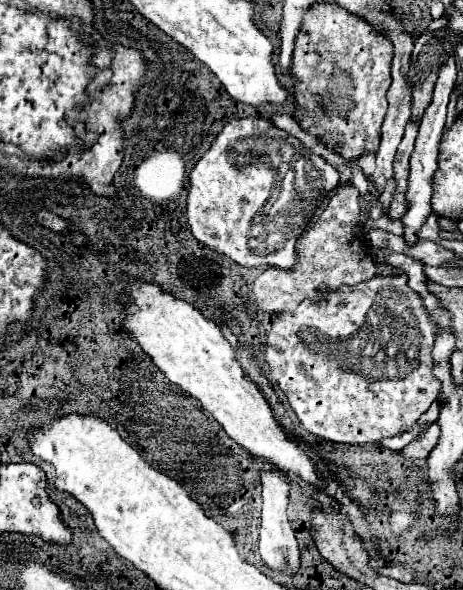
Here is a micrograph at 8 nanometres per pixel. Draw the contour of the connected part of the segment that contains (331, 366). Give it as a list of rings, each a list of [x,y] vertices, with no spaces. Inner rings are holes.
[[[404,274],[380,276],[336,292],[318,292],[318,302],[302,300],[294,310],[280,312],[272,322],[266,342],[270,376],[286,394],[302,426],[324,440],[338,444],[370,444],[400,434],[404,424],[414,424],[440,396],[442,384],[432,376],[432,348],[438,326],[420,296],[408,286]]]

